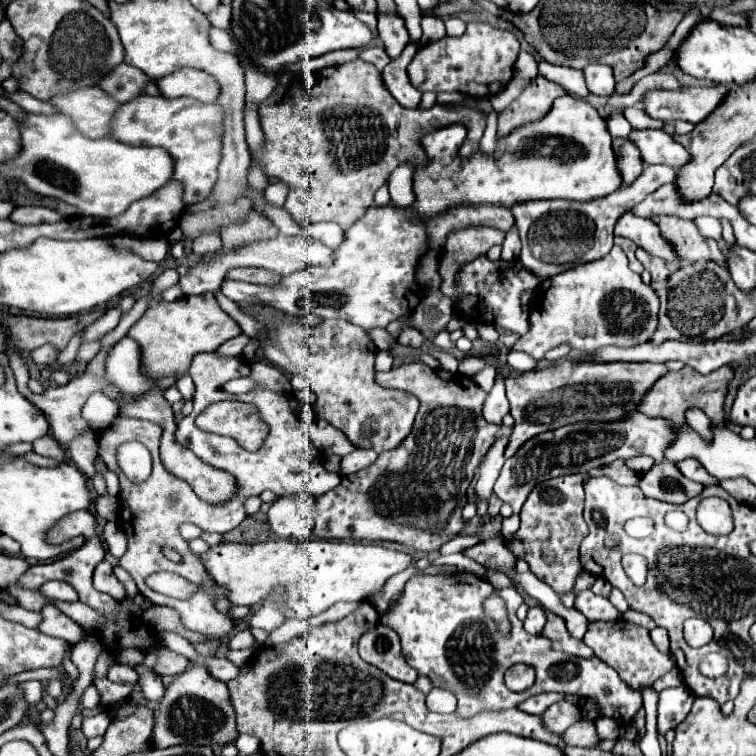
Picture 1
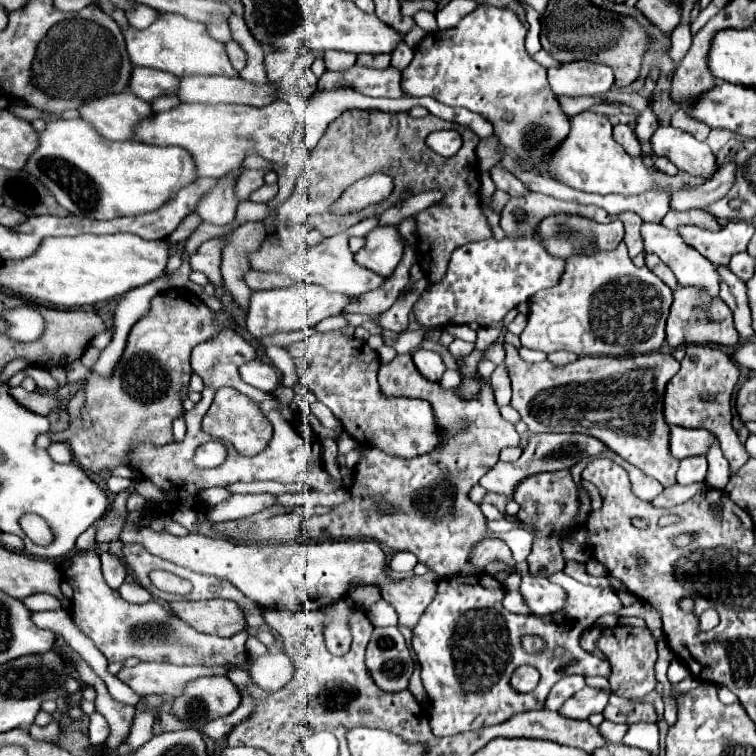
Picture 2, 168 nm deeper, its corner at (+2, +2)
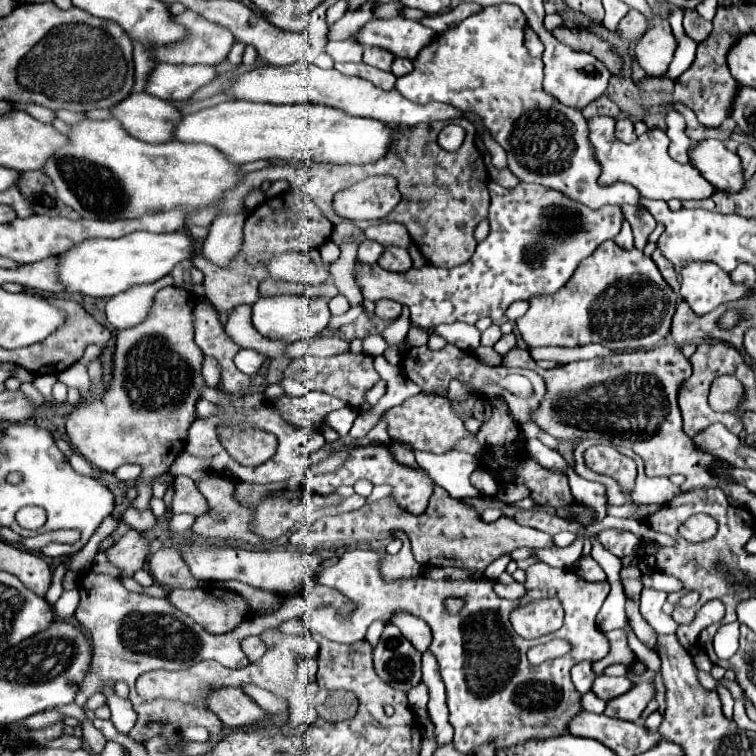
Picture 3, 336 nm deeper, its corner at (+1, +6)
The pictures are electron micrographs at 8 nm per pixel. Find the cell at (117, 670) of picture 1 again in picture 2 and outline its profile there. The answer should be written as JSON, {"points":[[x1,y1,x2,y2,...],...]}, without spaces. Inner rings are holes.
{"points":[[140,662,134,668,124,668,118,672,118,678,126,682,140,698,148,694,182,694,182,688,200,676,226,674,224,666,174,666,174,664,152,664]]}

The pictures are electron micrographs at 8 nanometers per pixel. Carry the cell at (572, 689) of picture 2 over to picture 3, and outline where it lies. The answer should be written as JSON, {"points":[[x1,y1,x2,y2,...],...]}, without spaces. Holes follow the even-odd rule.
{"points":[[589,660,579,662,579,664,571,670,571,678,573,678,573,684,577,686,577,690,579,690,581,694,585,694,587,690,591,690,593,680,597,678,597,674,593,672,593,662,589,662]]}

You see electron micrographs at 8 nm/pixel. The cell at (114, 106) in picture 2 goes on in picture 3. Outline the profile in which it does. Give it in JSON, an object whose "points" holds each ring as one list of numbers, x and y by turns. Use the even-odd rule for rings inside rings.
{"points":[[147,92,129,94,129,98,113,106,111,112,129,134,157,144,173,140,173,130,181,122,181,112,171,102]]}

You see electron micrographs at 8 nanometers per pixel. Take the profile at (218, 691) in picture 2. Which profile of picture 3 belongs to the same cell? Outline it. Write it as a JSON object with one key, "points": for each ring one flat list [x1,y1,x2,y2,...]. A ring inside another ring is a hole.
{"points":[[215,690,207,698,207,708,219,716,227,728,251,726,267,718,267,712,259,708,243,690]]}

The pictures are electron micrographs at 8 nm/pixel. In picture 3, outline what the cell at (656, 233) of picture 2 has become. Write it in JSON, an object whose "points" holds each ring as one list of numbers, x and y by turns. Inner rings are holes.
{"points":[[691,262,681,270,679,296,685,300,695,314,707,314,719,304,743,298,749,288,733,284,729,274,721,272,719,266]]}

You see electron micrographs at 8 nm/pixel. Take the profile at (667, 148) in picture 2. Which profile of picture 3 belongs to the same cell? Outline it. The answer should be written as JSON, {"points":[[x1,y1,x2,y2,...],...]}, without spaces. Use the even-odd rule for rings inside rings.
{"points":[[709,140,693,146,691,164,701,170,705,180,725,192,739,192,745,186,741,158,723,142]]}

